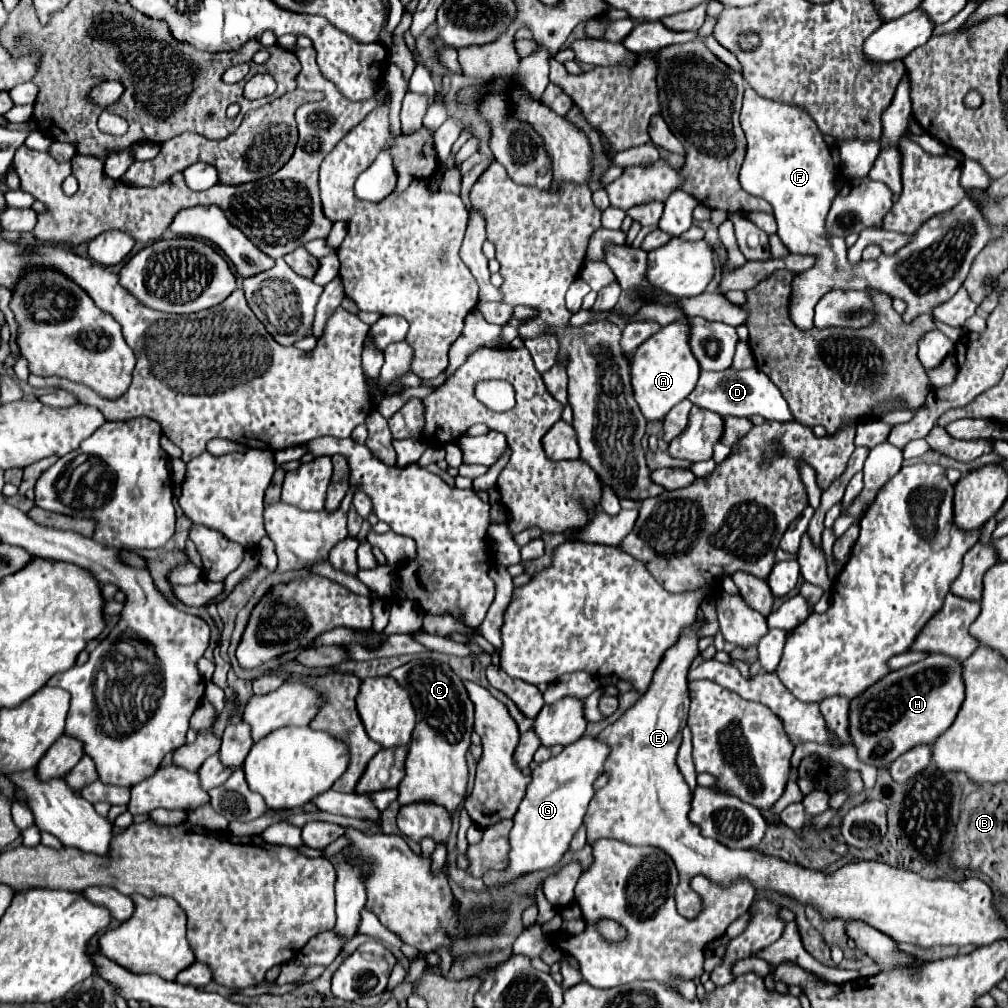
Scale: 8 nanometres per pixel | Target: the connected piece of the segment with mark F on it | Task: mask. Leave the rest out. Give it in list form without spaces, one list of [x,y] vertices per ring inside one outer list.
[[[753,88],[745,90],[745,98],[743,98],[743,108],[741,108],[741,126],[743,132],[747,136],[747,156],[745,162],[741,166],[739,172],[739,180],[745,192],[767,200],[773,206],[773,216],[777,220],[779,226],[779,236],[783,238],[783,242],[787,244],[789,252],[795,254],[815,254],[817,262],[811,270],[801,274],[801,280],[793,286],[793,290],[797,288],[797,296],[793,296],[793,310],[791,318],[793,322],[797,322],[797,326],[801,326],[803,330],[813,326],[813,308],[819,302],[819,298],[823,294],[827,294],[829,290],[865,290],[865,286],[873,286],[877,290],[887,292],[893,298],[901,298],[907,302],[907,310],[903,312],[903,320],[905,324],[911,324],[919,314],[931,314],[933,308],[937,308],[939,304],[947,302],[965,282],[973,260],[977,258],[977,254],[993,240],[993,224],[983,216],[977,200],[967,194],[955,208],[937,214],[933,218],[929,218],[927,222],[921,224],[921,228],[913,234],[913,240],[903,246],[901,250],[897,250],[897,254],[885,256],[881,254],[877,260],[861,260],[859,266],[851,266],[847,262],[847,246],[843,238],[829,238],[825,234],[823,228],[823,220],[835,200],[835,196],[841,190],[841,160],[839,160],[839,144],[833,136],[825,136],[817,124],[813,122],[813,118],[809,118],[809,114],[805,114],[805,110],[791,106],[787,108],[781,102],[773,102],[767,98],[761,98]]]

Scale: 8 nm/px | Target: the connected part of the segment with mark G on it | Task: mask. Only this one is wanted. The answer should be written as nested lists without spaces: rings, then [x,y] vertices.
[[[579,738],[577,742],[565,746],[559,756],[549,758],[533,770],[533,780],[527,786],[527,794],[513,816],[507,866],[485,874],[485,886],[509,886],[515,878],[553,868],[563,858],[573,834],[583,824],[583,816],[593,798],[593,782],[603,772],[607,754],[609,748],[603,742],[597,742],[595,738]]]

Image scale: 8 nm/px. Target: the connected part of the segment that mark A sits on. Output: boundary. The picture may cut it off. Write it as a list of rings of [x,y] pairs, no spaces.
[[[685,318],[663,326],[631,356],[633,396],[647,422],[663,420],[675,404],[679,404],[691,394],[691,390],[697,384],[697,378],[699,378],[699,364],[689,348],[689,332]]]

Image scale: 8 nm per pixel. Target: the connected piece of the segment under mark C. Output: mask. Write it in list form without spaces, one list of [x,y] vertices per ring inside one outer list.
[[[415,658],[395,668],[389,676],[405,688],[417,712],[417,724],[405,760],[405,778],[399,784],[399,802],[411,804],[429,800],[445,806],[453,814],[467,788],[465,754],[471,746],[473,702],[469,700],[461,678],[449,668],[449,664],[433,658]]]

